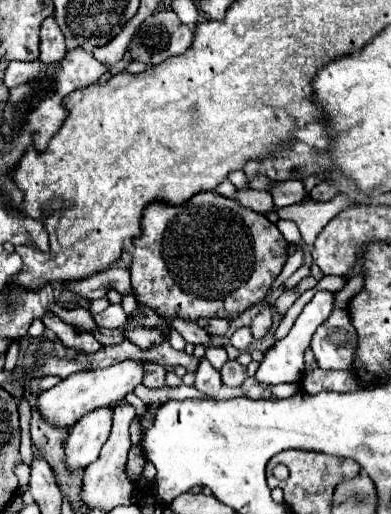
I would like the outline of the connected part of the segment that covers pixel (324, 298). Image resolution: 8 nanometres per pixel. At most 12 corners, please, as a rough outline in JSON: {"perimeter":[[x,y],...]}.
{"perimeter":[[314,294],[290,334],[264,354],[258,382],[298,382],[314,330],[334,296]]}

